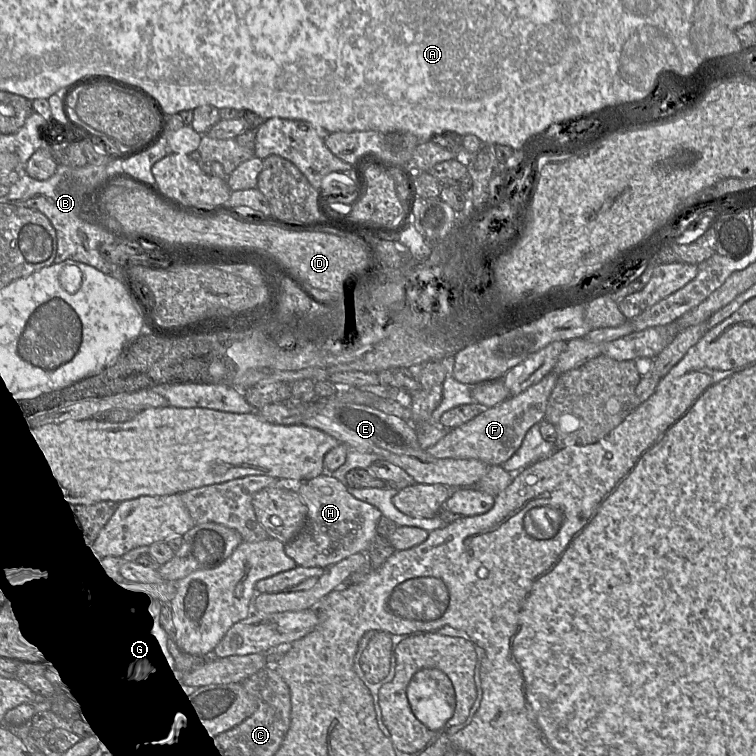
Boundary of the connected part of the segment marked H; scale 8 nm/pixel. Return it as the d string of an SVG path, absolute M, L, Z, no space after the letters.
M321 474L294 485L308 509L303 530L289 543L285 553L300 567L328 568L356 553L365 553L372 539L378 535L376 526L382 513L366 502L354 498L337 479Z

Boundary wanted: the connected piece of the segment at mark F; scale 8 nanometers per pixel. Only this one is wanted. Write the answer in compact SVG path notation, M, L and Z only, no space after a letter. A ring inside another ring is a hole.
M551 371L520 394L483 409L469 422L449 429L442 439L426 451L438 459L477 459L488 466L502 466L520 448L527 431L544 419L548 398L558 376Z

